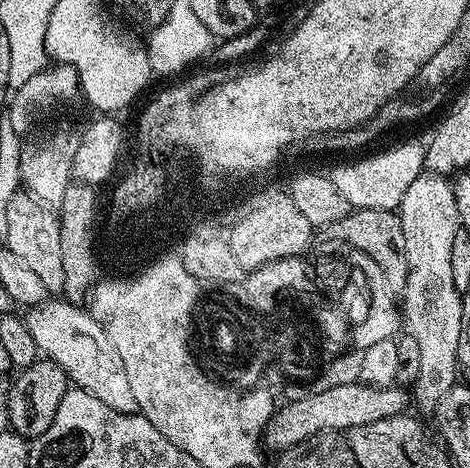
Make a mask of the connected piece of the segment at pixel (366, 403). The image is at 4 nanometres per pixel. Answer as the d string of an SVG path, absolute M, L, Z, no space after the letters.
M341 385L328 387L328 391L311 391L307 397L298 397L286 406L275 408L264 430L264 445L273 451L281 451L324 431L349 431L364 427L388 416L400 416L407 412L408 393L405 388L381 389L371 385Z

